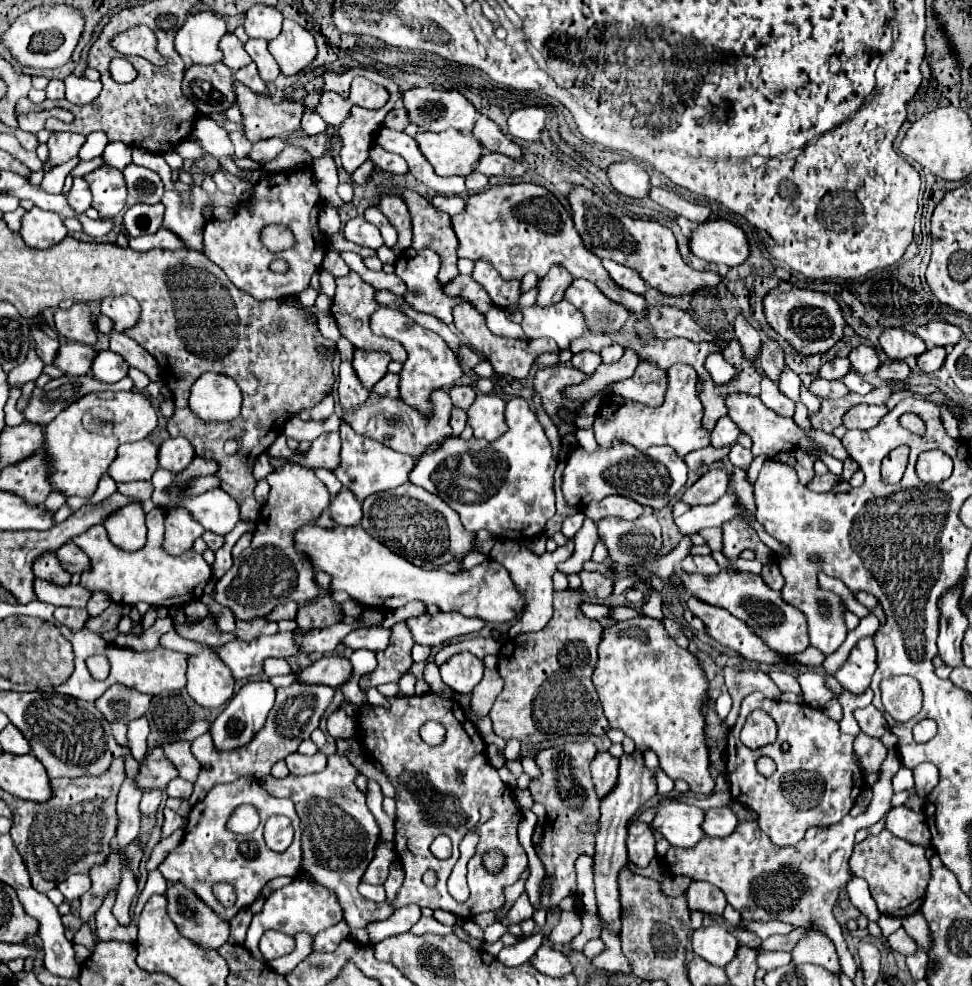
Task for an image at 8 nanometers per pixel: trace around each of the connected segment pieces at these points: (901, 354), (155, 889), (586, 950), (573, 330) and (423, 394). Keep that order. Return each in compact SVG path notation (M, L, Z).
M888 328L880 334L880 346L892 360L904 360L908 356L920 356L926 350L926 344L916 334L910 334L902 328Z
M156 868L156 870L152 870L152 872L148 874L148 880L146 880L146 886L144 886L144 890L142 890L142 892L138 896L136 916L139 917L145 903L151 896L155 894L165 895L166 888L168 888L168 882L164 880L162 872L160 872L158 868Z
M596 938L588 941L583 948L583 953L587 958L594 958L604 950L604 943L601 938Z
M558 302L552 308L524 308L524 320L522 320L522 330L526 338L552 338L560 348L568 350L570 342L576 338L582 338L590 334L590 328L582 316L582 312L574 312L572 304L568 302Z
M378 308L370 318L370 328L378 336L400 342L408 352L408 360L402 366L400 386L398 386L400 388L400 400L406 402L408 406L416 406L416 408L426 410L428 398L434 390L444 388L444 386L452 386L456 380L462 378L464 372L460 370L460 366L458 366L452 350L448 348L448 344L436 332L418 326L414 320L410 320L402 312L392 310L392 308Z

